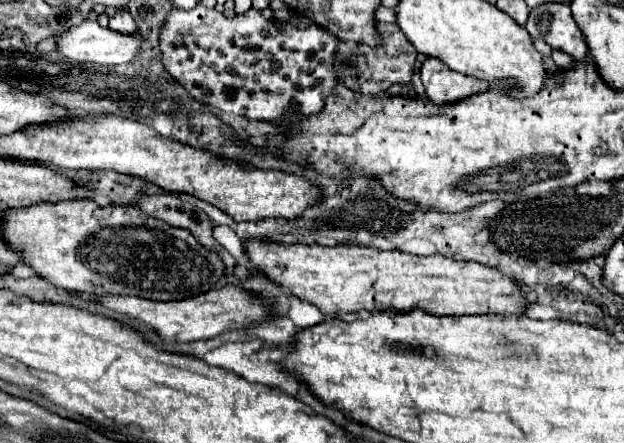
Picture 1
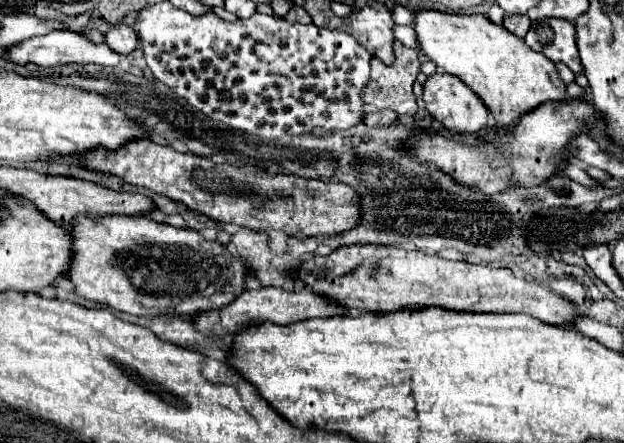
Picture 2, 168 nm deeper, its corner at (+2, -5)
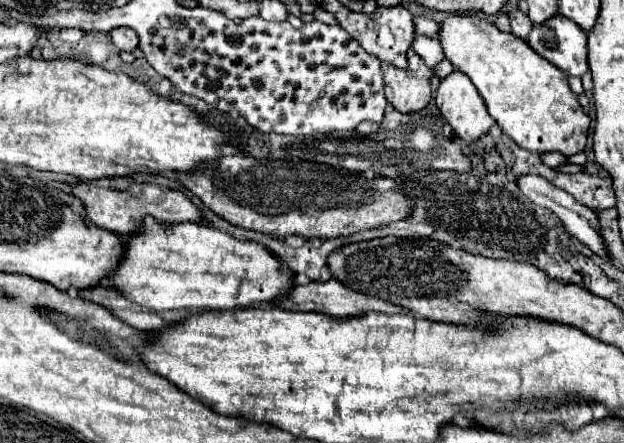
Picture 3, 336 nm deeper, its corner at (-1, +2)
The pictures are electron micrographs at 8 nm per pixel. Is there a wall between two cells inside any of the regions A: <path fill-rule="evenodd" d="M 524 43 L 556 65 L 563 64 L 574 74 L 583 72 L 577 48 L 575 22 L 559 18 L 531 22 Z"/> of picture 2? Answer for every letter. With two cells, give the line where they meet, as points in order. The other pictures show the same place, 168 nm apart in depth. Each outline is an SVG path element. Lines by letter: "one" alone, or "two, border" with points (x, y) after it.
A: one

